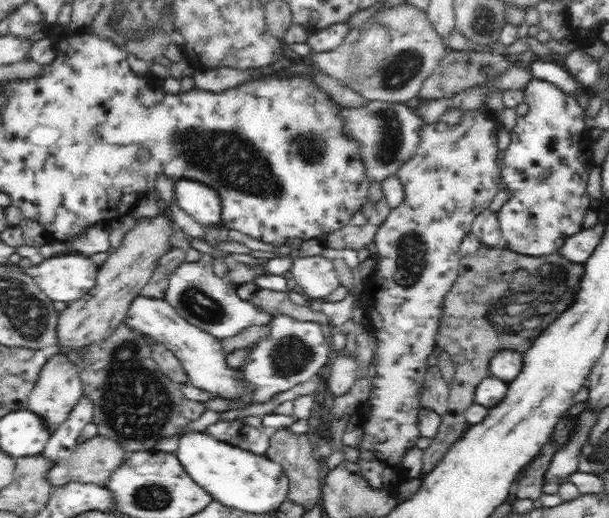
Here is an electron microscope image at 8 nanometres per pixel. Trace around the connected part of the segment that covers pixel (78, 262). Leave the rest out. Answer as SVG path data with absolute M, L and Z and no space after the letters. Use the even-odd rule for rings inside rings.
M77 252L59 254L44 259L36 266L20 266L33 276L42 292L52 302L80 300L95 285L98 268L88 256Z

